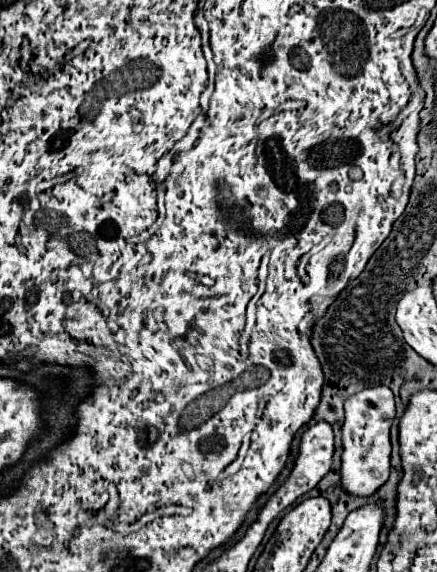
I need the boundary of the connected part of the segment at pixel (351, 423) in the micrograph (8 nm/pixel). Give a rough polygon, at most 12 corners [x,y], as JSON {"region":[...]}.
{"region":[[394,395],[344,403],[340,485],[370,497],[388,481]]}

